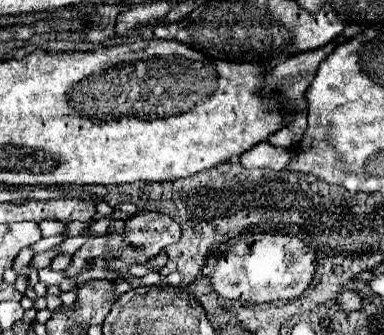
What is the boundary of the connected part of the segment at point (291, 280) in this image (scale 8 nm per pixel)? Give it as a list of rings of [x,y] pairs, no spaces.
[[[282,233],[242,235],[228,253],[220,255],[210,273],[210,285],[226,299],[242,303],[292,301],[304,293],[316,273],[316,249],[302,237]]]

